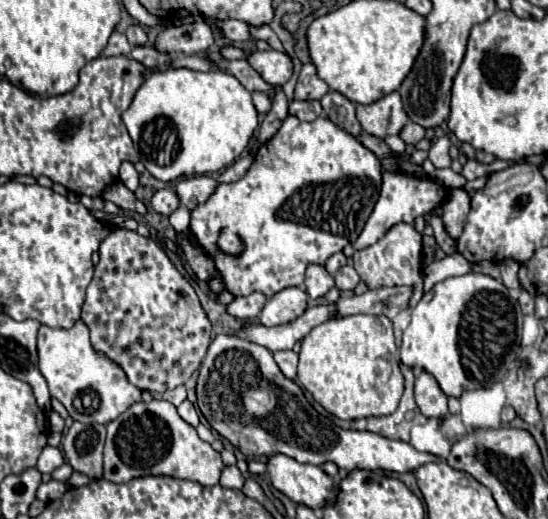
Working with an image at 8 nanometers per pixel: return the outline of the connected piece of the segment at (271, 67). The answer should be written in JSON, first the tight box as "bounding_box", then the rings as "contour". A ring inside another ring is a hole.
{"bounding_box":[248,50,294,86],"contour":[[[258,50],[248,58],[248,62],[268,84],[274,86],[284,86],[294,70],[292,58],[280,50],[264,50],[264,52]]]}

